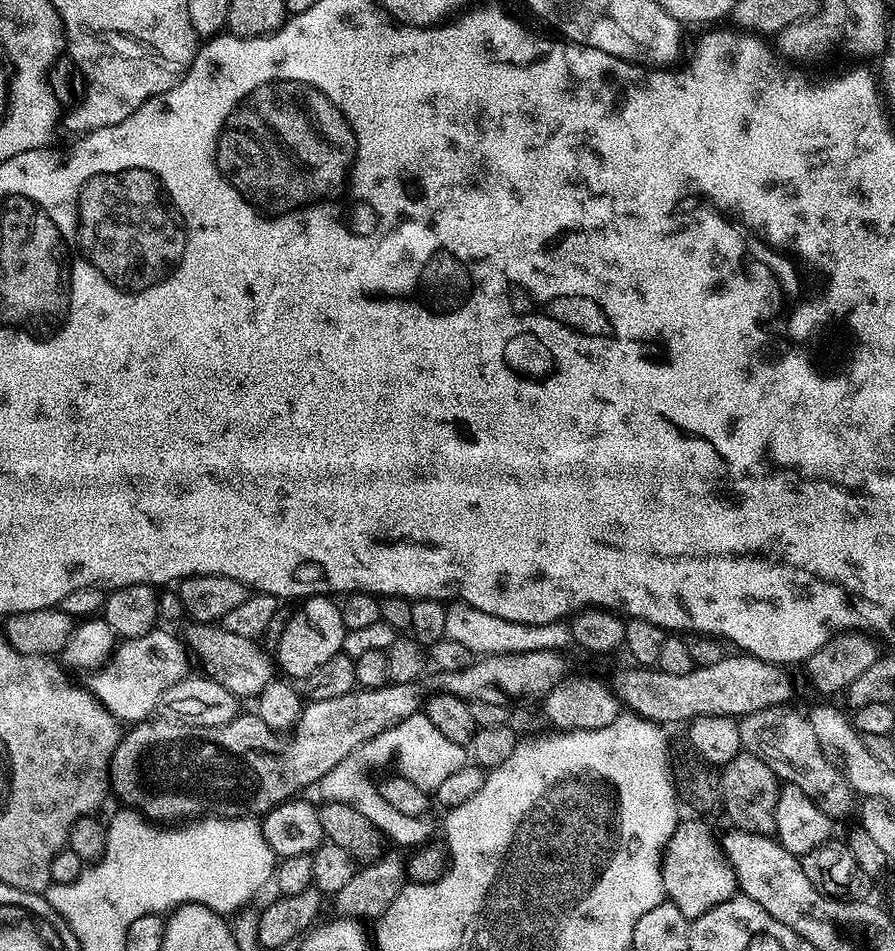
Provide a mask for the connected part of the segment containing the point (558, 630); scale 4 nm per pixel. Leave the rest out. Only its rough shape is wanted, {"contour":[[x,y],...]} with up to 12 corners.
{"contour":[[447,605],[446,636],[474,654],[553,651],[567,623],[519,624]]}

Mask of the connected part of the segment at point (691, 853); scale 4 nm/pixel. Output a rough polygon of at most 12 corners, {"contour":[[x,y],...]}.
{"contour":[[681,819],[660,866],[689,918],[738,892],[721,841]]}

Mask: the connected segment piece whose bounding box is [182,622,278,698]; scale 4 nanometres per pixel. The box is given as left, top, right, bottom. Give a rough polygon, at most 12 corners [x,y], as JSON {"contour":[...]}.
{"contour":[[215,623],[182,639],[236,697],[259,697],[278,668],[257,641]]}

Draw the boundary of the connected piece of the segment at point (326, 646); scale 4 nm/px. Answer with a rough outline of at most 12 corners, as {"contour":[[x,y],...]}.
{"contour":[[310,596],[276,640],[281,673],[303,681],[341,655],[339,603]]}

